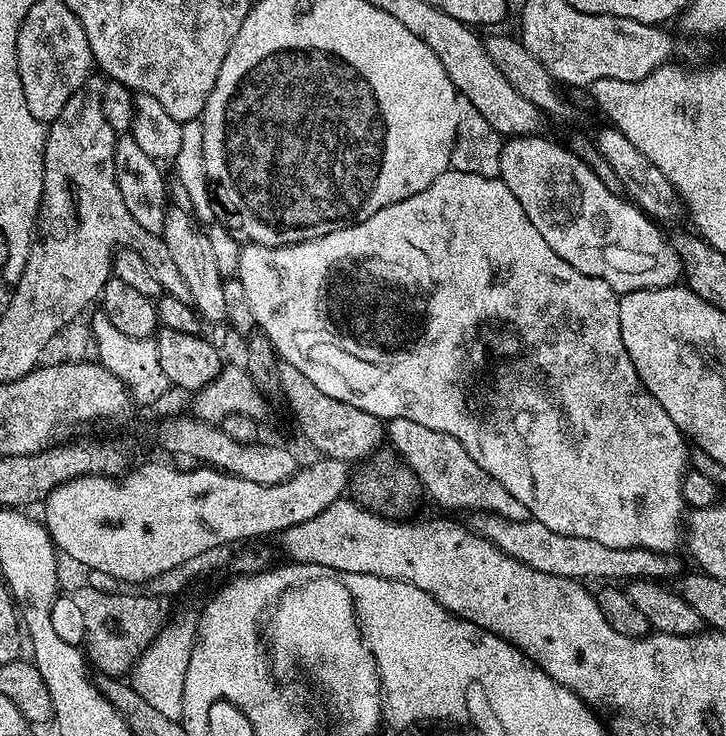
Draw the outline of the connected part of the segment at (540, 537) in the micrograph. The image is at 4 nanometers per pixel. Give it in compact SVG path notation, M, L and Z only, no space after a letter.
M482 512L471 517L472 531L484 536L494 546L510 554L518 562L532 568L533 573L545 572L548 576L561 576L564 582L588 582L584 580L604 580L600 582L631 582L633 580L659 581L660 576L681 575L679 555L665 554L645 548L615 548L602 546L602 542L593 542L590 538L574 538L570 534L558 534L550 526L531 518L522 522L494 516L491 512Z

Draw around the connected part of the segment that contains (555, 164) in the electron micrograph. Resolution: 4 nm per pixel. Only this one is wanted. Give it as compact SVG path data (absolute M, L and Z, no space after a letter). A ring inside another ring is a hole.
M544 134L513 136L504 140L500 163L499 179L510 186L510 194L522 202L526 218L534 222L534 227L542 238L546 238L550 250L554 250L558 258L570 262L574 270L590 278L602 278L602 282L609 284L618 294L679 285L682 280L680 259L671 239L660 233L661 225L641 211L632 200L621 193L606 190L602 178L598 178L598 174L594 174L582 158L572 153L571 148L560 144L547 140Z

